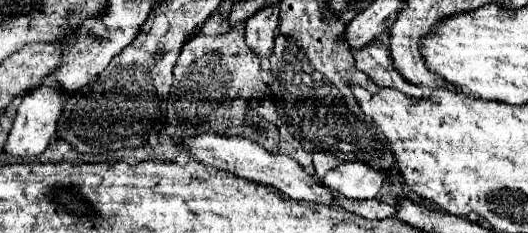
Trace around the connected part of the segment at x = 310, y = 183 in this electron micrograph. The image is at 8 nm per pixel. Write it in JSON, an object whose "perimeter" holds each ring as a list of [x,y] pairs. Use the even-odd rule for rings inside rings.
{"perimeter":[[[202,133],[196,137],[186,137],[180,141],[180,145],[190,153],[192,159],[200,161],[202,165],[212,165],[214,169],[232,173],[236,177],[244,177],[248,181],[256,181],[262,185],[276,187],[278,191],[286,193],[292,199],[306,199],[314,203],[332,203],[332,195],[328,189],[320,187],[312,175],[308,175],[294,159],[286,155],[274,155],[266,151],[262,145],[244,139],[244,137],[226,137],[226,135],[214,135],[214,133]]]}

